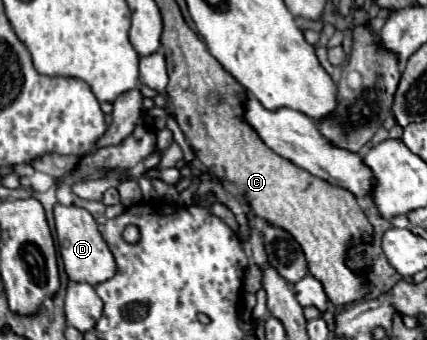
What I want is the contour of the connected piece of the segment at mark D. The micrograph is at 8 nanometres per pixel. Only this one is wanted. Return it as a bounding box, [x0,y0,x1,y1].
[54,203,116,285]

